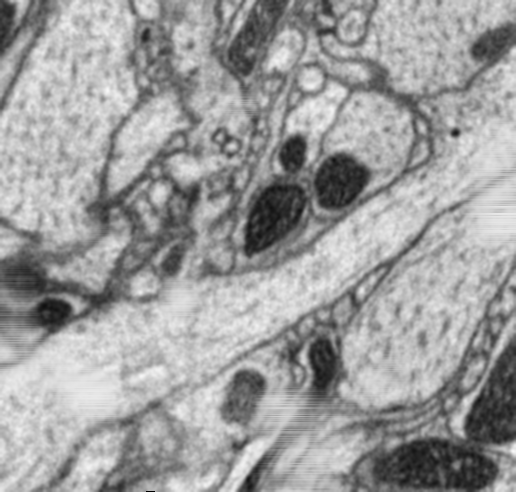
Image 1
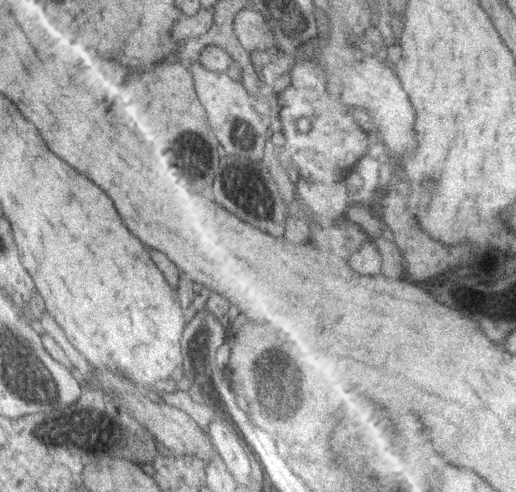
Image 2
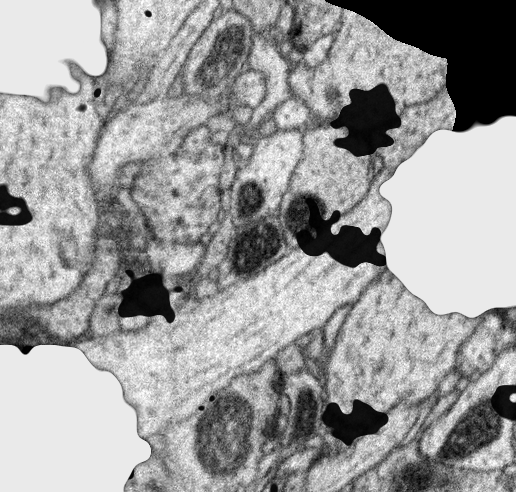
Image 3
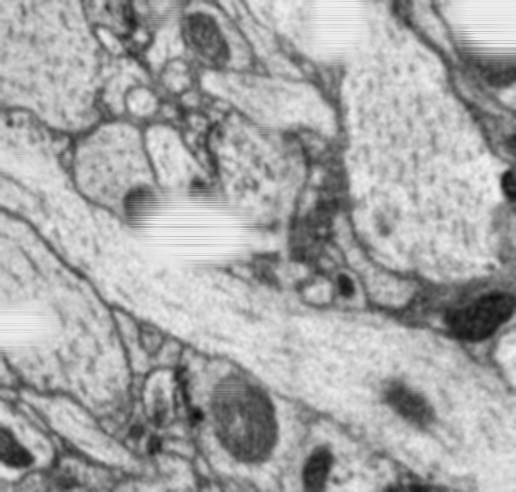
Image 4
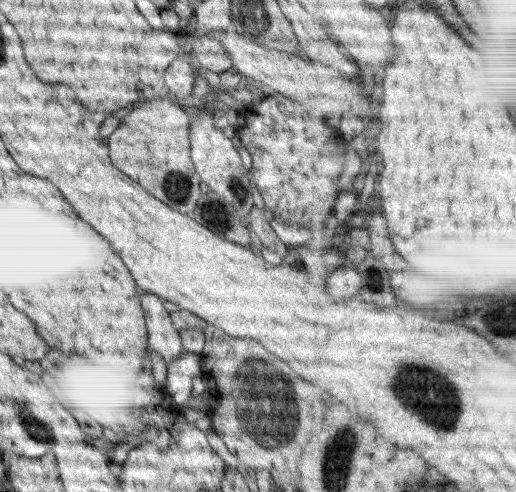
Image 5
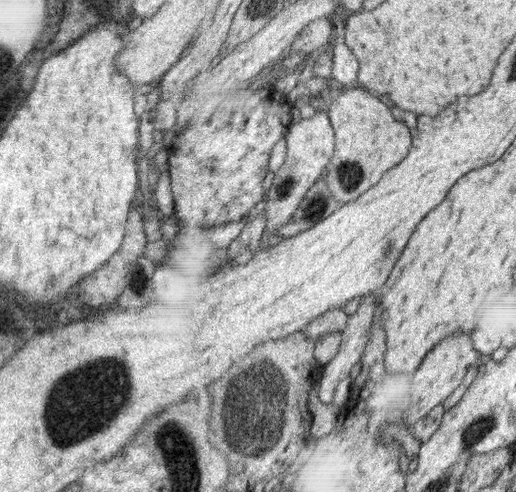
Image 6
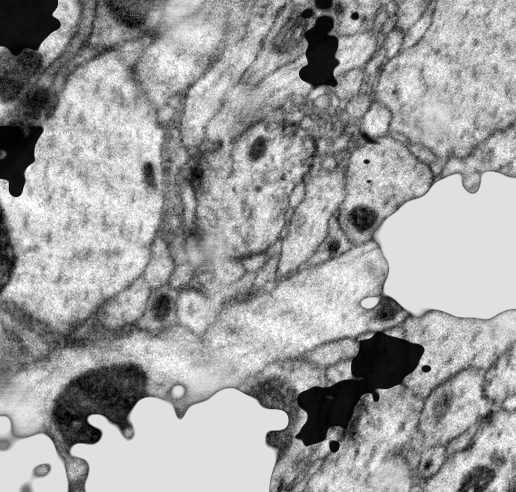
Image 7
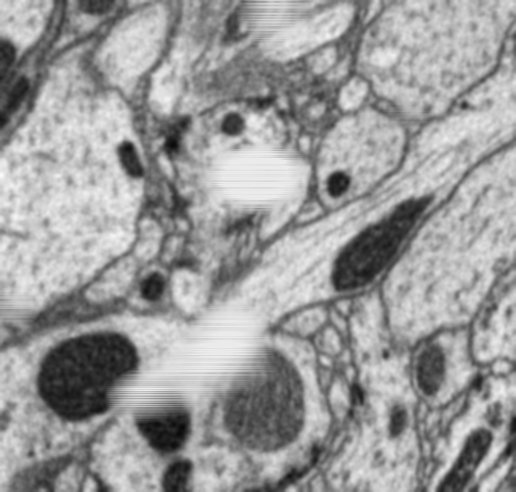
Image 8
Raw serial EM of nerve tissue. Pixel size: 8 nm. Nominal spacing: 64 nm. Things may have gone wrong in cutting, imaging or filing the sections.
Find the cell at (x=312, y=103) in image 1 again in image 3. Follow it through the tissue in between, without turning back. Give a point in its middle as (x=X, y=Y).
(x=256, y=189)

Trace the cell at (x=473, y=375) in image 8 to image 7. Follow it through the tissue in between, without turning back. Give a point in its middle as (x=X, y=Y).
(x=454, y=405)

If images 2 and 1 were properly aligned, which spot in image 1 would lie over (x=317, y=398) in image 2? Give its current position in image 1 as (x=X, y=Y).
(x=200, y=409)

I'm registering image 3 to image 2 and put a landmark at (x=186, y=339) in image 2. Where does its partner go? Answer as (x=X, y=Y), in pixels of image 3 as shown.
(x=316, y=389)

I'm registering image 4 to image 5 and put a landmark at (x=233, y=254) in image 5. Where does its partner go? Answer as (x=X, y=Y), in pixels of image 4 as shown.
(x=201, y=272)

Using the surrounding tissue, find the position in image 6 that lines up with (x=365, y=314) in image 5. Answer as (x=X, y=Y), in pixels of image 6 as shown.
(x=146, y=315)

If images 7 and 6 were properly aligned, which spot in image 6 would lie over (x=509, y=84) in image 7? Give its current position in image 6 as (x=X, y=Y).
(x=480, y=59)

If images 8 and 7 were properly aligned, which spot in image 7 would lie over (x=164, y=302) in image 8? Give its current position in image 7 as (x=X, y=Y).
(x=174, y=326)

